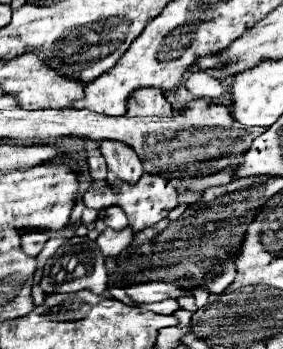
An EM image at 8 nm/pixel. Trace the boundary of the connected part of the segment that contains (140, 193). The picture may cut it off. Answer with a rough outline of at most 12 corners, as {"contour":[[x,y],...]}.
{"contour":[[144,174],[136,184],[92,184],[82,202],[94,210],[120,206],[138,230],[178,206],[166,178]]}

